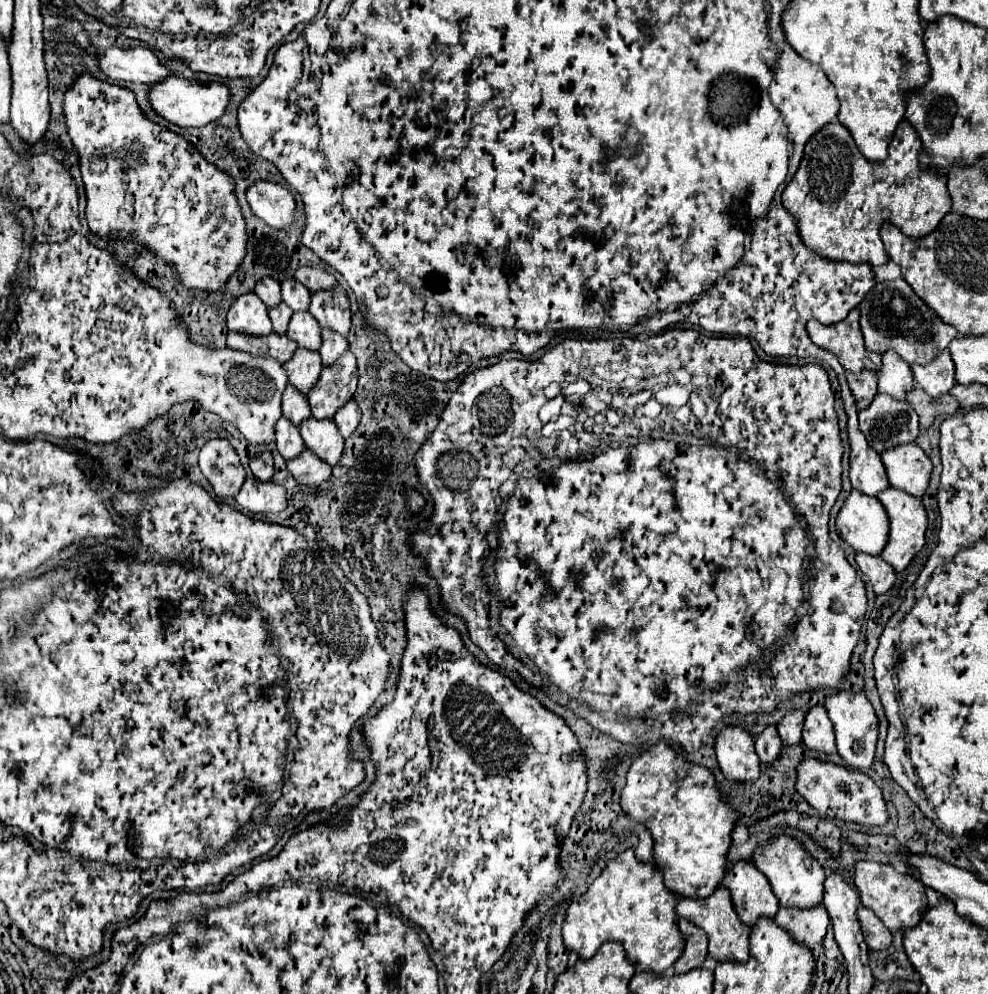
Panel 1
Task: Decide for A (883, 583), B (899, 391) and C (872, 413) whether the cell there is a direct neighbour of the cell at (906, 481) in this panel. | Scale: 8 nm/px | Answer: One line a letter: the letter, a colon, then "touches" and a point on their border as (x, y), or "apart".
A: apart
B: apart
C: touches (897, 446)

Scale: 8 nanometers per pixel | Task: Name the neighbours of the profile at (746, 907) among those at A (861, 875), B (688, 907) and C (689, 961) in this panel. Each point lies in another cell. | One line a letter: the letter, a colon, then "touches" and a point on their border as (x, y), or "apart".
A: apart
B: touches (734, 907)
C: apart

